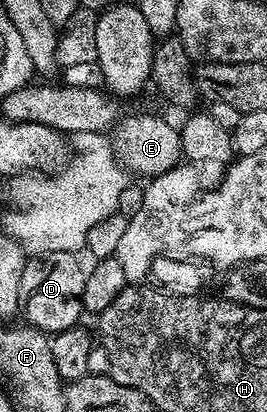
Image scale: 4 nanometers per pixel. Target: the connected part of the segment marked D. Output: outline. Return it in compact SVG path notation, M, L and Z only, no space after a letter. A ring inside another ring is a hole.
M58 251L57 253L45 253L44 255L32 255L28 258L23 276L21 277L21 289L19 290L19 302L21 304L21 315L30 326L44 333L58 333L69 330L80 322L79 315L84 314L83 290L85 289L85 267L79 264L80 256L69 251Z

